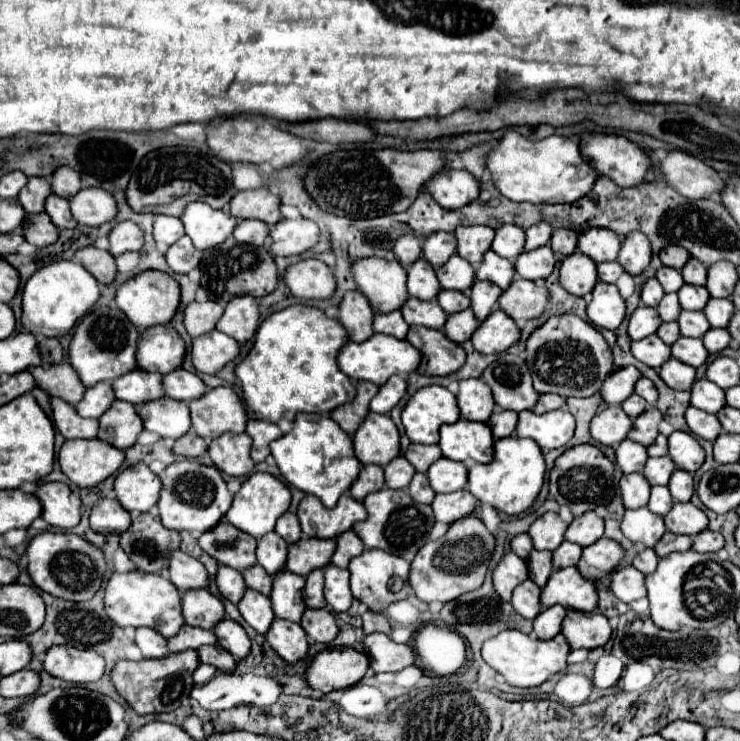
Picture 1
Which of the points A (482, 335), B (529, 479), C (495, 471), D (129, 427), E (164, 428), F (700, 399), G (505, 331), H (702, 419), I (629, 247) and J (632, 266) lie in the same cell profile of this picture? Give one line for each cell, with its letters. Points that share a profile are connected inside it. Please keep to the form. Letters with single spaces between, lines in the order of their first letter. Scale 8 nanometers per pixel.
A G
B C
D
E
F
H
I J

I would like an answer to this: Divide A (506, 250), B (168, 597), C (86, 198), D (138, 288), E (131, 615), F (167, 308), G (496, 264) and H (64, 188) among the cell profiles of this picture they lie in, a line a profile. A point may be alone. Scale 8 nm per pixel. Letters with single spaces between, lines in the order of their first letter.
A
B E
C
D F
G
H

